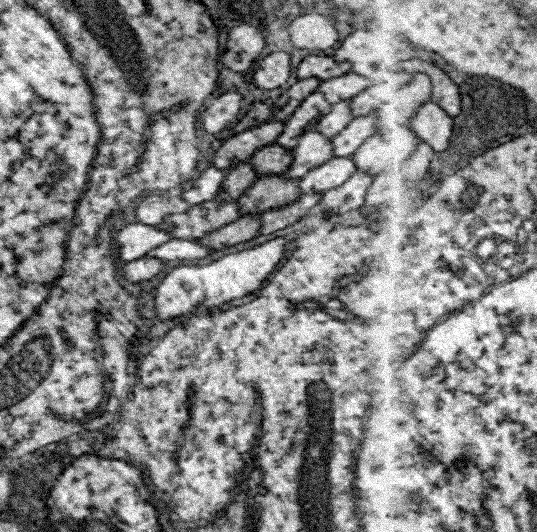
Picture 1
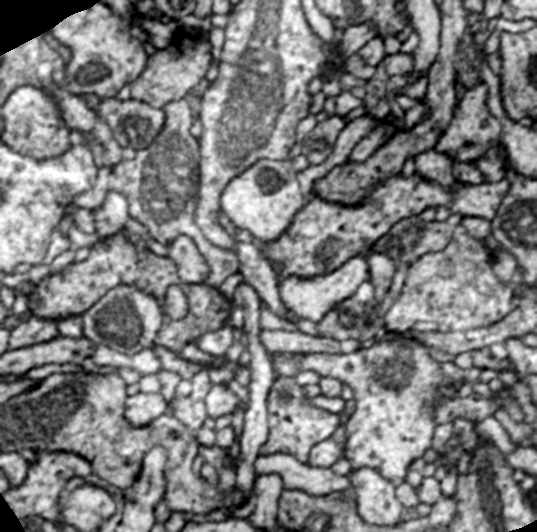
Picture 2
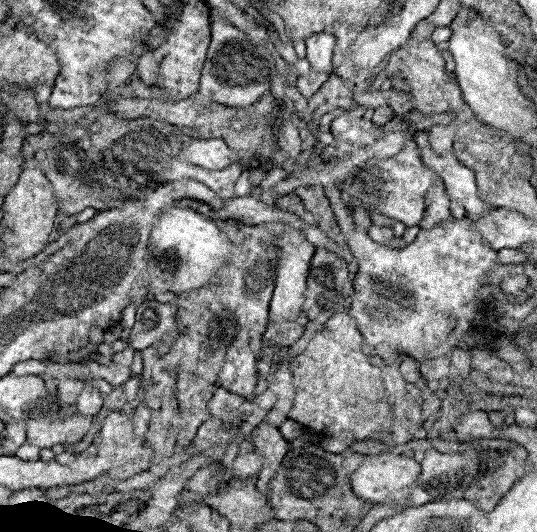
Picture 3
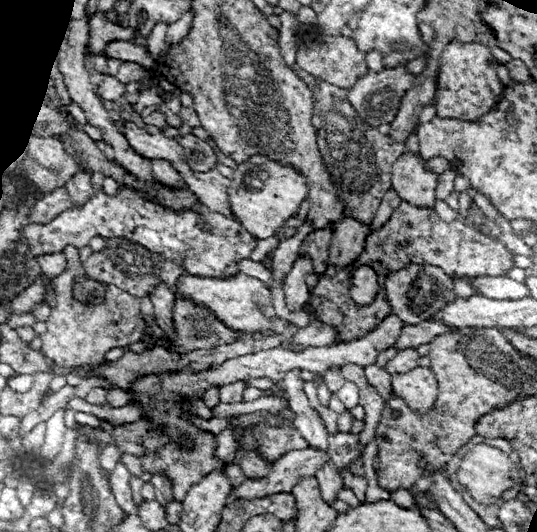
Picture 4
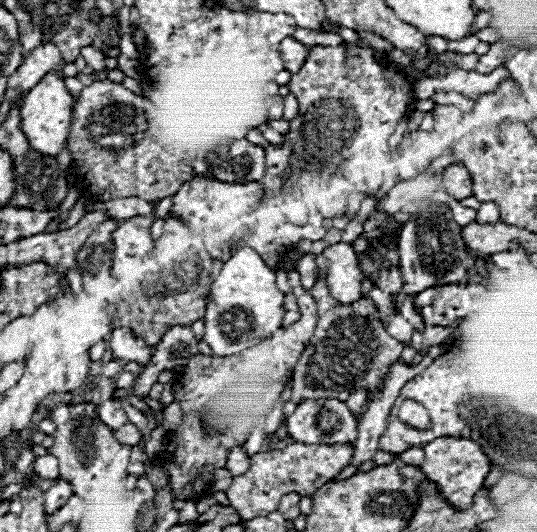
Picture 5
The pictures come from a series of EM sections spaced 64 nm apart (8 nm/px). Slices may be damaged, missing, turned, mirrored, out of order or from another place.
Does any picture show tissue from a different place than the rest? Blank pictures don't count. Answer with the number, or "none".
1

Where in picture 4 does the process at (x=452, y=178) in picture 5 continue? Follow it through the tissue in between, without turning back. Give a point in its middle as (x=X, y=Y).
(x=418, y=388)

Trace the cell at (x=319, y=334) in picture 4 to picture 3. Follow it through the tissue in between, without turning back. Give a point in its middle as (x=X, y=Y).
(x=288, y=139)

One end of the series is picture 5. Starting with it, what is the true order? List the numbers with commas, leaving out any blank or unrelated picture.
5, 3, 2, 4

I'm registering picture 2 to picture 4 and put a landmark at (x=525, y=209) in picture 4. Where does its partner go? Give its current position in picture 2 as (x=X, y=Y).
(x=5, y=256)

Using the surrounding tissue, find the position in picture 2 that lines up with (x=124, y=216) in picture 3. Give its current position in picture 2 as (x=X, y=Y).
(x=213, y=161)

